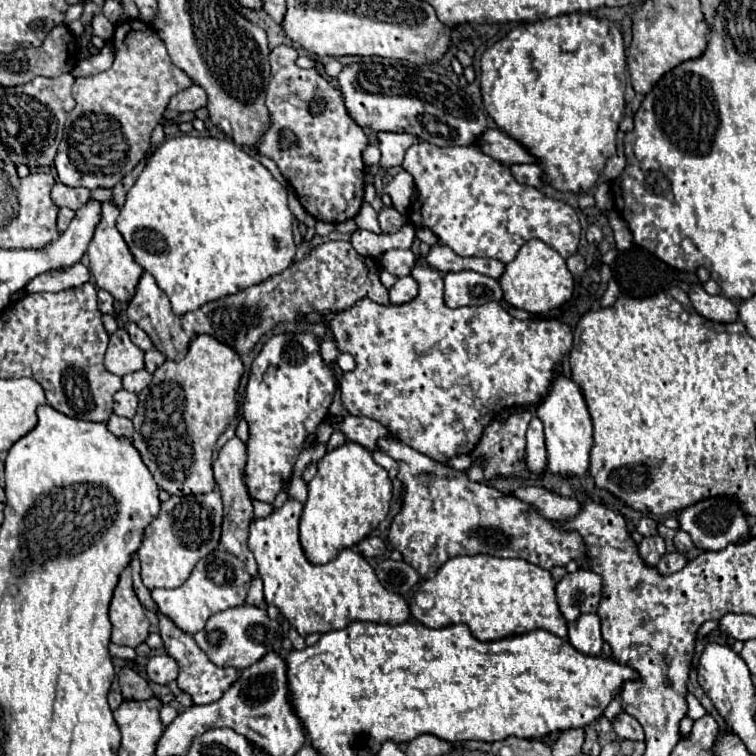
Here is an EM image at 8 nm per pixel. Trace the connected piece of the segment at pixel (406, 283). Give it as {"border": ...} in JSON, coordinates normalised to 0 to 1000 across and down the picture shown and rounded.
{"border":[[[546,365],[528,368],[522,378],[515,384],[517,402],[536,402],[536,399],[544,399],[549,392],[552,392],[552,373]]]}

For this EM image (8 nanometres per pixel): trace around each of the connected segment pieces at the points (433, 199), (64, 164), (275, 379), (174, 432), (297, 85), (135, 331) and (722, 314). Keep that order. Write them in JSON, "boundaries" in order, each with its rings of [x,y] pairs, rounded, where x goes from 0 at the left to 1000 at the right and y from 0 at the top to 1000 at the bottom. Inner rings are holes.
{"boundaries":[[[[554,185],[536,201],[533,222],[549,235],[549,249],[552,249],[552,262],[544,267],[538,278],[541,294],[546,299],[570,302],[575,312],[581,315],[581,320],[594,325],[607,339],[644,339],[671,349],[684,339],[687,328],[705,315],[718,317],[724,325],[737,331],[745,341],[753,341],[763,333],[766,307],[769,307],[763,280],[747,267],[721,262],[705,246],[687,243],[676,233],[673,220],[647,209],[628,193],[583,196],[583,193]]],[[[165,26],[149,48],[152,82],[144,93],[115,103],[99,103],[99,143],[86,161],[83,185],[73,206],[73,222],[86,246],[149,249],[171,230],[197,196],[202,169],[234,122],[250,116],[253,103],[229,87],[210,45],[187,26]],[[189,37],[189,40],[176,40]]],[[[369,442],[348,458],[335,476],[321,526],[321,553],[329,561],[321,627],[332,661],[361,667],[364,656],[377,648],[396,598],[417,585],[417,569],[430,556],[440,521],[440,489],[427,479],[414,442]]],[[[261,444],[239,479],[221,476],[202,495],[202,505],[184,519],[184,542],[176,553],[176,590],[202,627],[208,643],[224,653],[274,653],[284,646],[279,608],[287,579],[313,545],[311,519],[321,495],[316,468],[276,447]]],[[[388,61],[358,66],[353,143],[361,164],[345,183],[343,201],[358,206],[377,238],[390,249],[398,272],[417,291],[448,296],[470,288],[480,270],[483,217],[478,201],[485,193],[485,180],[462,153],[451,122],[417,90],[396,90],[390,85],[393,74],[396,69]]],[[[171,426],[168,429],[168,439],[171,439],[171,444],[173,444],[173,450],[176,450],[176,455],[179,458],[184,458],[189,466],[194,466],[194,463],[200,463],[202,460],[202,452],[200,452],[200,447],[181,431],[181,429],[176,429],[176,426]]],[[[917,376],[911,381],[911,394],[917,399],[917,407],[935,423],[964,429],[978,421],[975,405],[967,397],[962,397],[956,392],[940,392],[925,376]]]]}

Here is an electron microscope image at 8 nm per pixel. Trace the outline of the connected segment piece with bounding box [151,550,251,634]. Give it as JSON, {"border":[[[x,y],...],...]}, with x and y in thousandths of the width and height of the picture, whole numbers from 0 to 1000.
{"border":[[[284,728],[261,743],[261,749],[255,751],[253,762],[242,775],[229,780],[200,780],[200,794],[205,796],[208,807],[216,815],[221,815],[234,831],[239,831],[245,839],[258,839],[269,833],[271,823],[282,812],[324,799],[329,770],[332,762],[324,754],[324,746],[313,735]]]}

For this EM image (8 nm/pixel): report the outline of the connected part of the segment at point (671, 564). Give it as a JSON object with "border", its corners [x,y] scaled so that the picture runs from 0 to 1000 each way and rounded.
{"border":[[[888,730],[888,733],[880,733],[874,738],[874,743],[869,746],[869,754],[872,754],[872,759],[882,762],[890,757],[898,757],[906,746],[909,746],[909,738],[901,730]]]}

